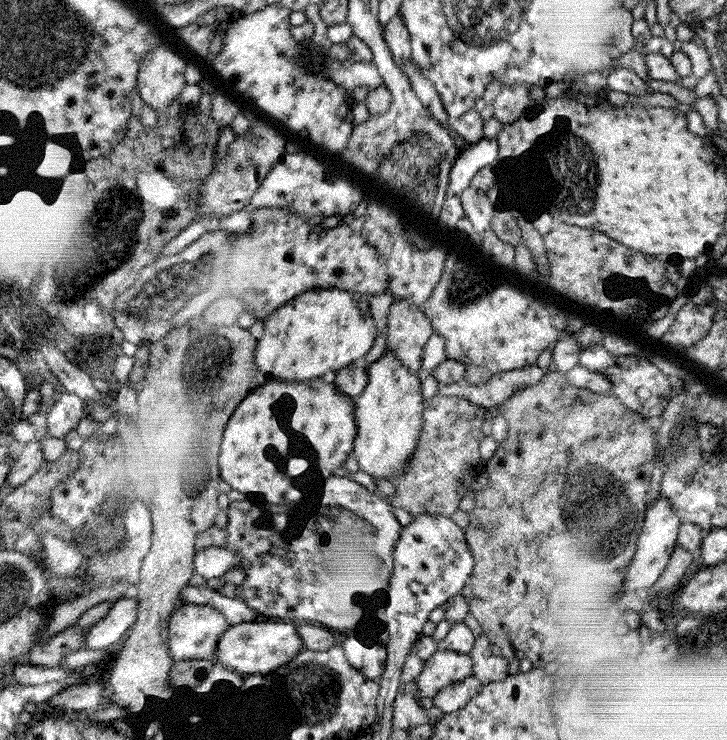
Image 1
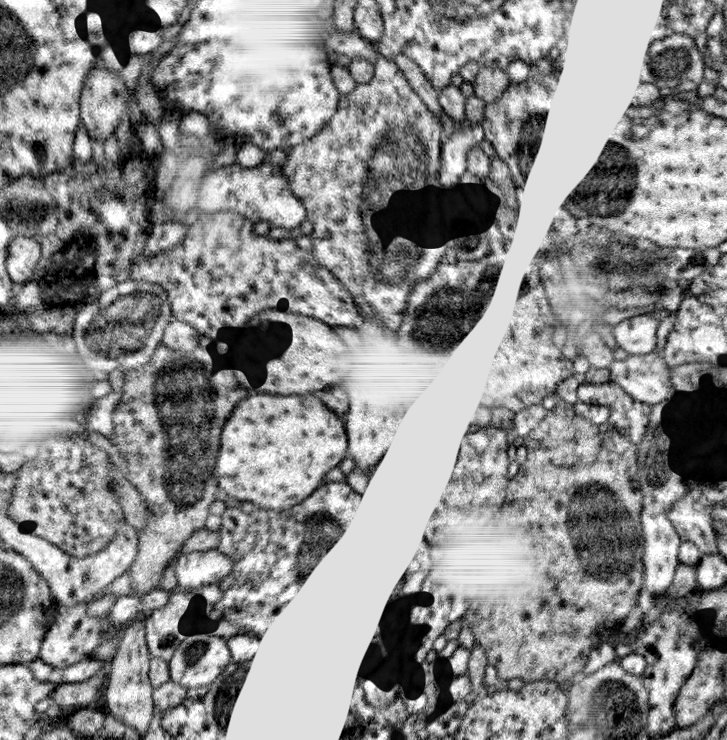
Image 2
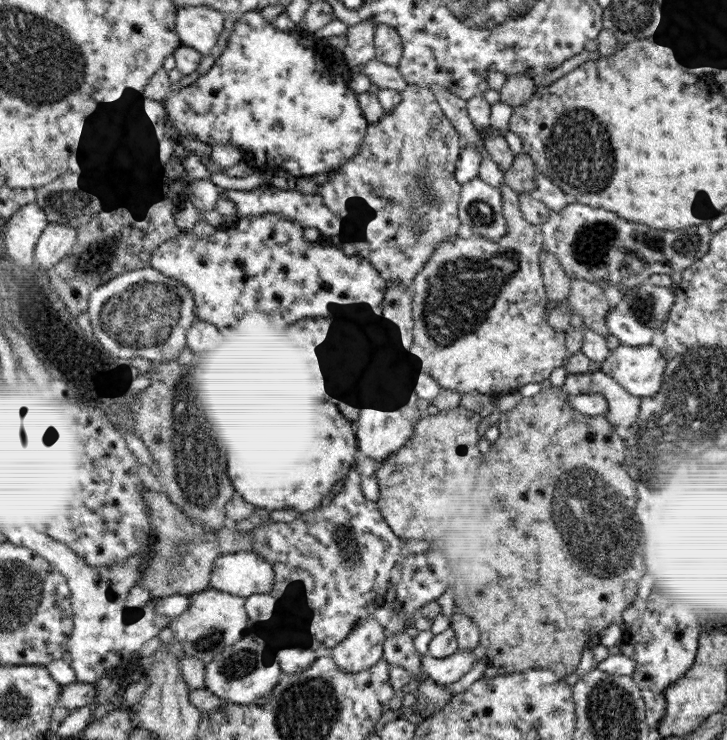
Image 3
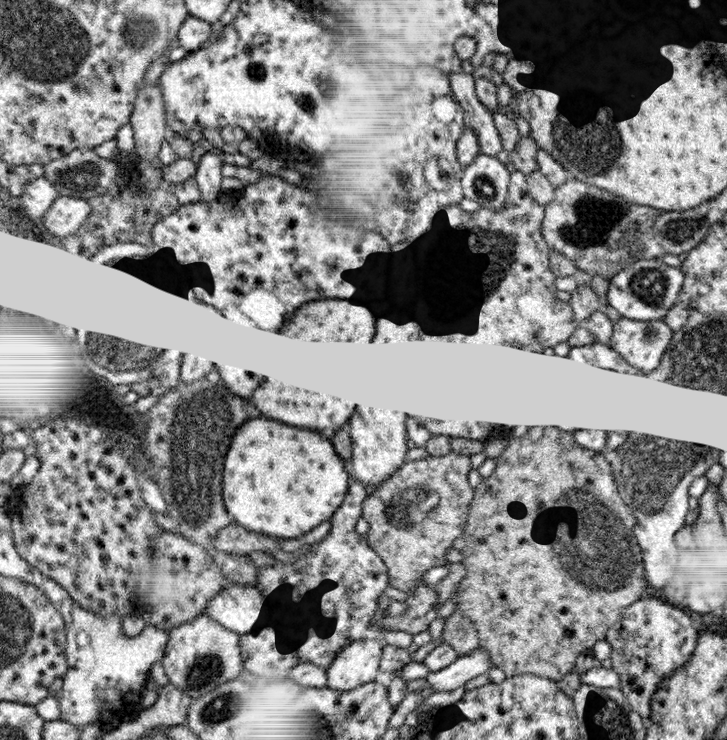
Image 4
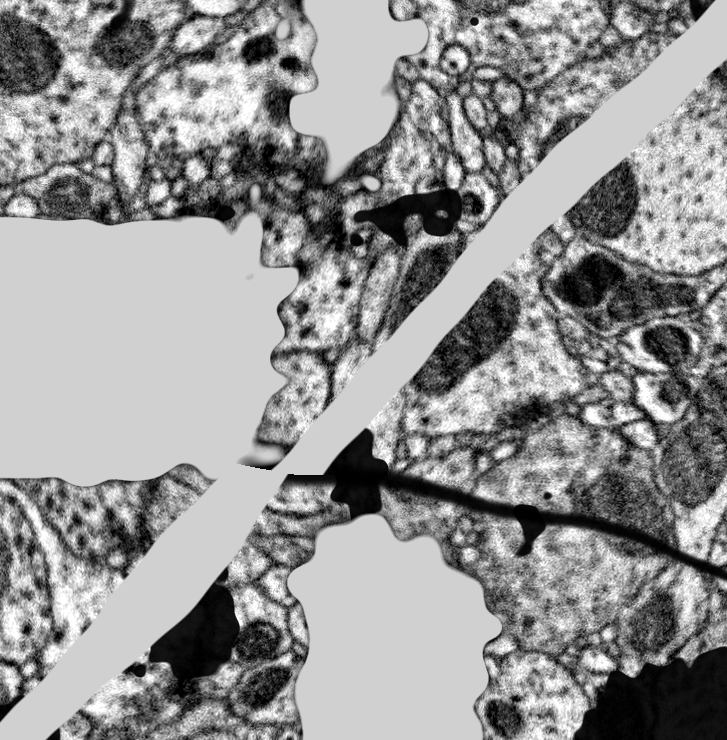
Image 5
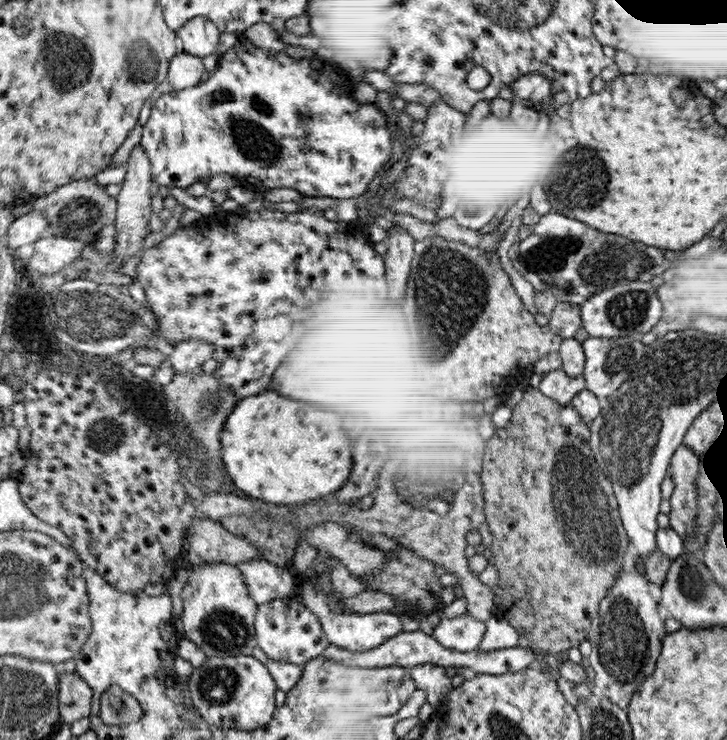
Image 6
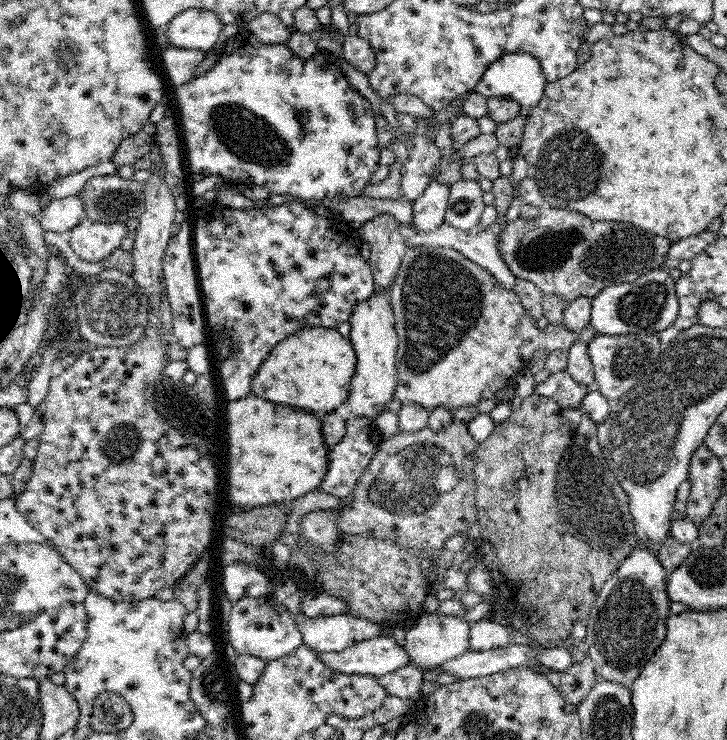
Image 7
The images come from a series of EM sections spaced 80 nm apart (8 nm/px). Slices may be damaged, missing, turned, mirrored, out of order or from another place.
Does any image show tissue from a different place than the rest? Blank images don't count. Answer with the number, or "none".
none

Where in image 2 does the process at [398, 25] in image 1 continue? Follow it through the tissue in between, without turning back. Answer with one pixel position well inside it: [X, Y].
[368, 21]

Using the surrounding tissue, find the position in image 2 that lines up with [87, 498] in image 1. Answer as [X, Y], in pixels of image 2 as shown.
[58, 503]

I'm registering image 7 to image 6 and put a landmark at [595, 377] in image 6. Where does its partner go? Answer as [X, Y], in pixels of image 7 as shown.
[607, 378]

